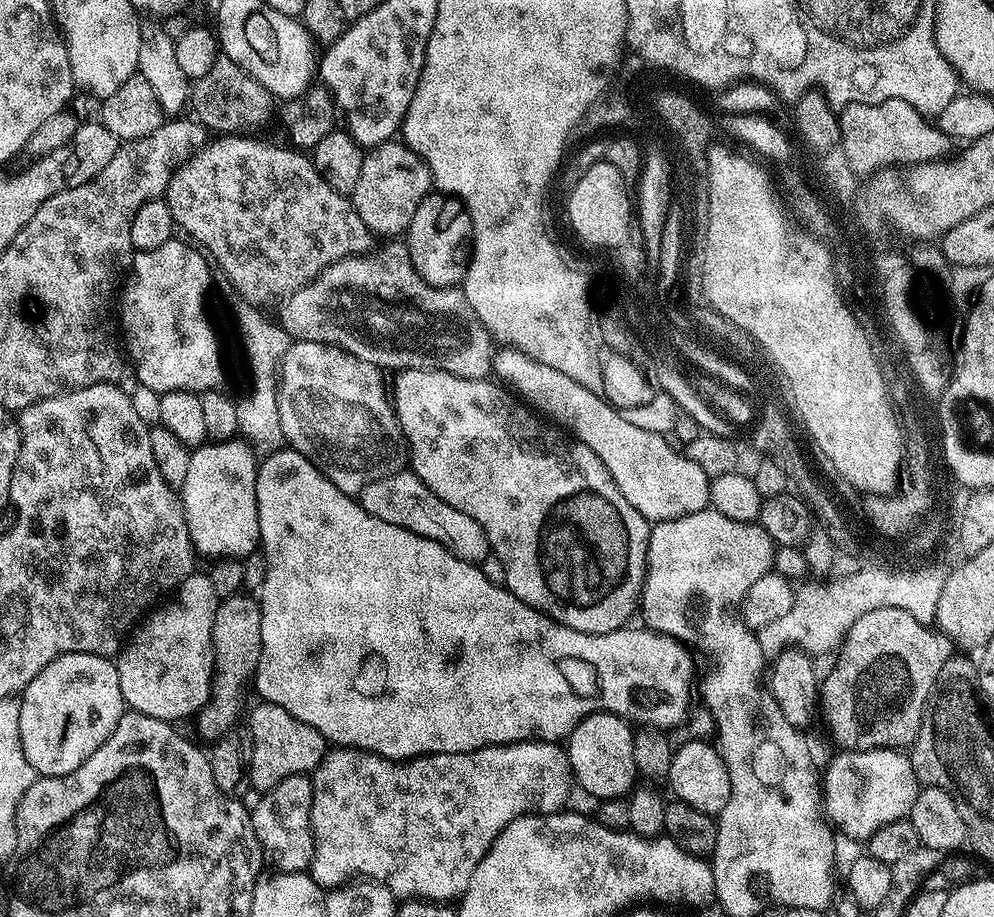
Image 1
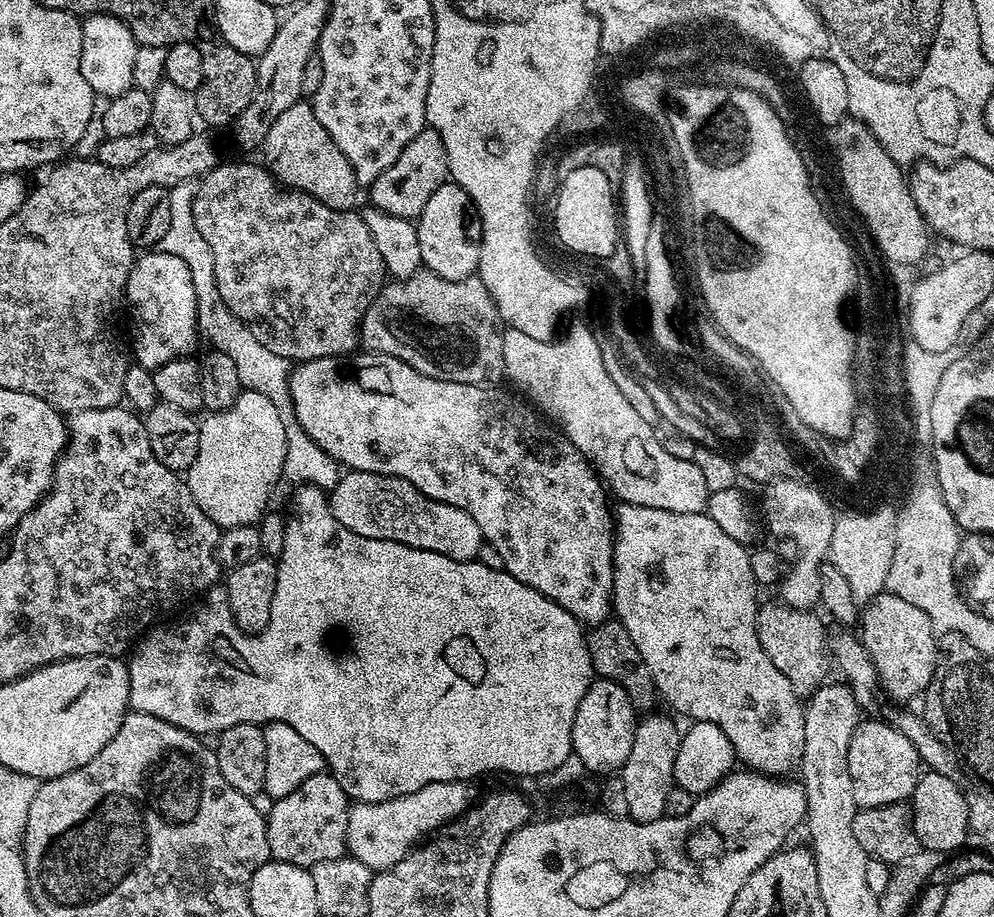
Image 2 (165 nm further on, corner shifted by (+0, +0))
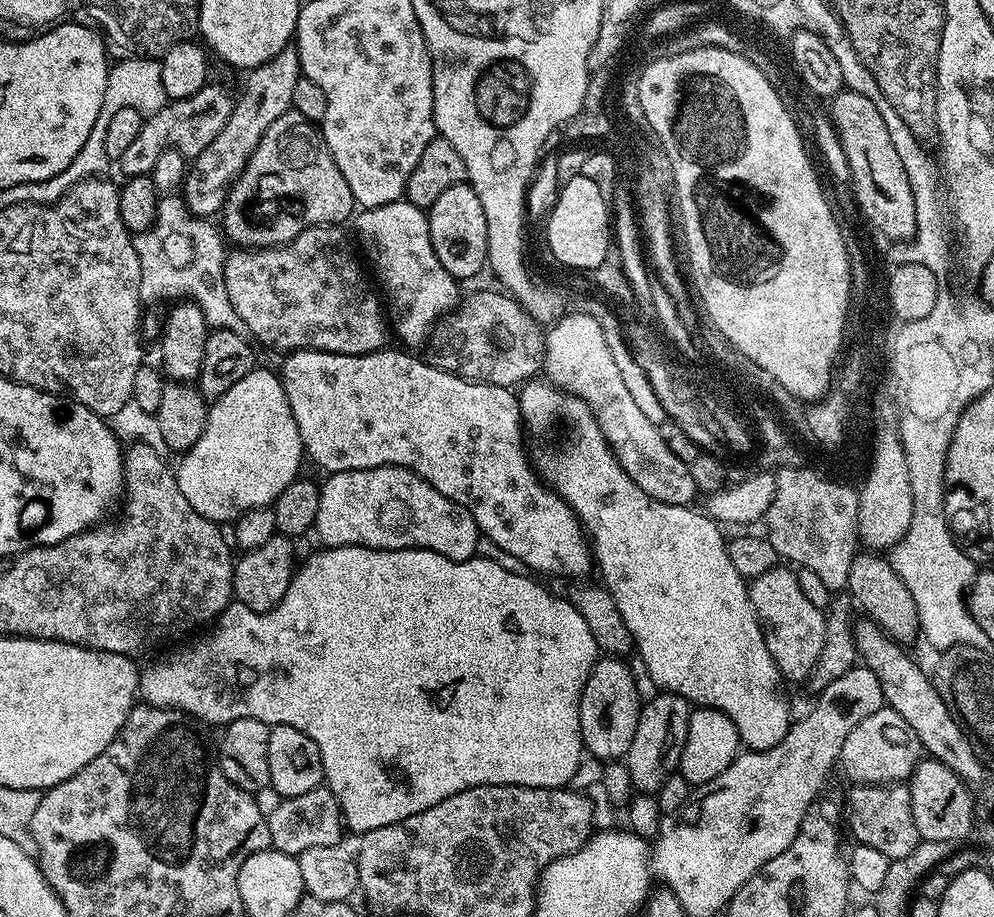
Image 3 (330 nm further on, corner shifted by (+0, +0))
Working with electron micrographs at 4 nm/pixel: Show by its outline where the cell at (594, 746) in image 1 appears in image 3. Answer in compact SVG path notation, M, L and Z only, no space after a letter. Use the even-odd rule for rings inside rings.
M600 658L588 675L580 699L580 738L583 747L600 762L627 757L630 742L634 742L634 730L638 730L638 718L642 707L640 692L630 669L620 658Z

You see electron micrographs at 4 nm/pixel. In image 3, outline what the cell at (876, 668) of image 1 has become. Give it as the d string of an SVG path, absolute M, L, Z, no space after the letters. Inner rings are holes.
M864 554L868 556L853 555L852 565L848 571L846 581L847 591L851 599L860 603L860 608L865 617L874 620L897 644L908 646L920 632L920 619L918 610L914 606L914 598L910 598L910 590L906 590L906 582L892 569L891 559L880 554Z

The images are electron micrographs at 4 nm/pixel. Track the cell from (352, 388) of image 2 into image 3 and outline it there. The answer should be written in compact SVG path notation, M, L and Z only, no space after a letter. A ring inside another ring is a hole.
M307 350L303 352L290 352L283 357L284 360L284 372L282 371L282 379L284 381L284 389L286 390L286 398L290 402L290 410L294 414L294 422L298 426L298 434L300 440L304 444L304 451L307 459L313 460L320 468L325 468L325 473L331 474L334 472L345 472L346 470L362 470L363 468L405 468L410 470L414 474L418 474L418 478L422 478L426 482L430 482L430 486L434 486L434 490L438 490L438 494L446 494L446 498L450 498L454 502L458 502L464 507L468 513L474 518L474 522L479 526L481 533L490 541L494 542L498 546L502 546L502 550L507 550L509 554L514 554L514 558L518 558L518 562L522 562L525 569L531 570L533 573L545 572L548 576L580 576L576 578L584 578L588 571L593 571L594 568L594 553L590 547L589 537L586 535L585 529L582 527L580 520L576 516L576 513L572 511L571 506L561 498L555 490L553 490L547 483L544 484L531 472L532 464L528 461L528 456L524 453L524 440L526 441L525 431L522 429L522 421L520 419L520 406L518 403L518 396L511 387L504 387L502 385L492 385L488 383L477 383L474 380L464 380L462 377L456 375L455 371L444 371L443 368L437 367L432 362L423 364L422 361L416 357L416 354L409 354L404 352L388 352L389 350L381 350L379 352L367 352L361 356L343 356L337 352L309 352Z

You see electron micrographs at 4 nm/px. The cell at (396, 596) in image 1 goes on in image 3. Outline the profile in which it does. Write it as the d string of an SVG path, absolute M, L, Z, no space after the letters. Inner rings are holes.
M342 546L341 548L321 547L321 552L316 552L304 565L295 569L290 586L286 590L286 594L282 594L282 598L278 602L278 606L274 606L269 612L255 612L246 607L245 604L234 602L220 613L218 619L211 625L212 632L204 634L204 662L200 662L190 678L188 684L190 688L194 688L198 692L198 696L206 698L206 719L203 721L205 725L223 726L230 723L231 720L238 718L258 718L262 723L269 726L274 724L285 724L286 726L294 726L294 730L302 730L302 734L306 734L306 738L310 738L314 742L314 746L318 746L320 757L322 758L322 766L324 767L324 779L326 787L332 791L334 798L340 807L340 814L343 823L355 834L363 834L370 830L378 830L382 826L390 826L394 822L402 822L406 818L410 818L414 814L418 814L422 810L426 810L430 806L434 806L438 802L442 802L446 798L450 798L454 794L458 794L467 788L474 786L482 786L483 784L521 784L527 788L562 788L569 782L568 779L575 774L580 768L580 752L582 756L582 741L580 738L580 699L582 698L582 690L588 681L588 675L592 673L592 668L598 659L598 649L594 642L594 634L590 634L590 626L586 626L582 614L578 614L578 610L574 610L571 599L564 598L559 600L556 596L551 596L546 589L540 584L535 584L531 580L531 575L510 574L510 570L502 570L502 566L498 566L498 562L490 562L489 560L481 560L473 558L471 560L454 561L446 558L437 552L431 552L425 548L403 548L402 550L378 550L377 548L363 548L362 546Z

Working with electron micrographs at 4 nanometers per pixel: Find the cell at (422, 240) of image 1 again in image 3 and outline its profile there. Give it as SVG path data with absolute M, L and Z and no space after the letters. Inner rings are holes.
M465 182L458 186L450 186L434 202L432 208L427 209L430 238L434 246L434 254L438 254L438 262L455 278L457 282L464 282L471 276L476 276L480 271L485 271L488 263L488 235L486 234L486 214L482 210L482 202L478 202L478 194L474 194L471 184Z

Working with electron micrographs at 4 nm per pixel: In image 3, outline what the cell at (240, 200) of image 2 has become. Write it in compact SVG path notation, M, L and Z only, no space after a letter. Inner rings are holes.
M313 226L304 228L286 244L271 248L240 246L235 249L237 252L229 251L225 255L224 281L230 306L234 306L238 318L246 322L248 335L257 345L277 348L280 354L307 350L337 352L343 356L361 356L385 347L386 316L380 313L381 297L368 289L364 272L340 231L336 226Z

